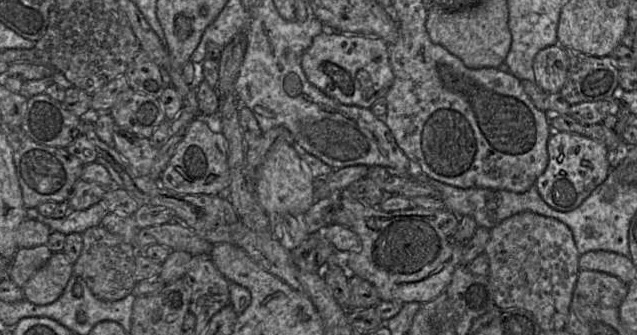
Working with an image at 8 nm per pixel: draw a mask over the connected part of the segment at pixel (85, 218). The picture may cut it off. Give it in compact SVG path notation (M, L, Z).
M96 203L85 210L73 210L59 219L42 217L42 222L49 226L52 232L57 231L65 235L70 233L82 234L91 227L101 225L103 218L109 213L100 203Z

